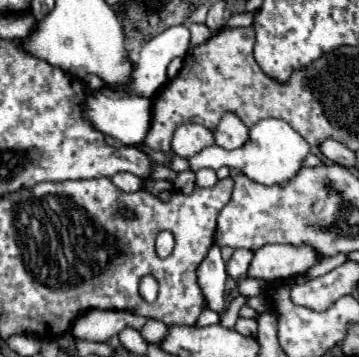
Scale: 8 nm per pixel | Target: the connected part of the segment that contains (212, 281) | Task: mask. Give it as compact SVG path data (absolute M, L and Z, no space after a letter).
M214 244L206 258L200 262L196 270L198 286L206 298L206 306L214 312L222 312L226 308L224 302L224 284L226 284L226 264L220 256L220 248Z

